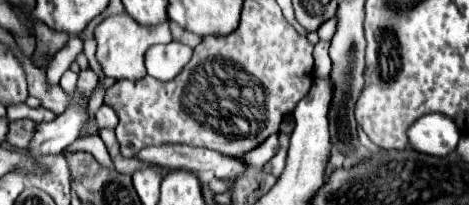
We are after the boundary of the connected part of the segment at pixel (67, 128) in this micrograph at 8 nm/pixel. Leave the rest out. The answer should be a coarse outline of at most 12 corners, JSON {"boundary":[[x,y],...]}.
{"boundary":[[67,108],[39,122],[27,156],[61,154],[77,140],[87,114]]}

